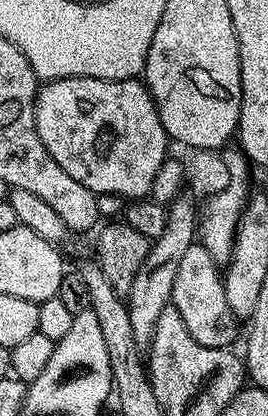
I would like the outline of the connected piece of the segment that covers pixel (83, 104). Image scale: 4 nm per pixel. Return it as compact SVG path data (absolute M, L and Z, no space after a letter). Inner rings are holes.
M72 76L51 80L38 87L33 109L37 133L43 146L47 146L47 154L51 154L51 158L55 158L75 182L83 182L87 190L102 197L120 196L126 201L139 200L152 193L155 174L159 174L159 166L167 158L168 152L165 151L171 147L171 141L163 130L149 89L140 79L96 80Z

